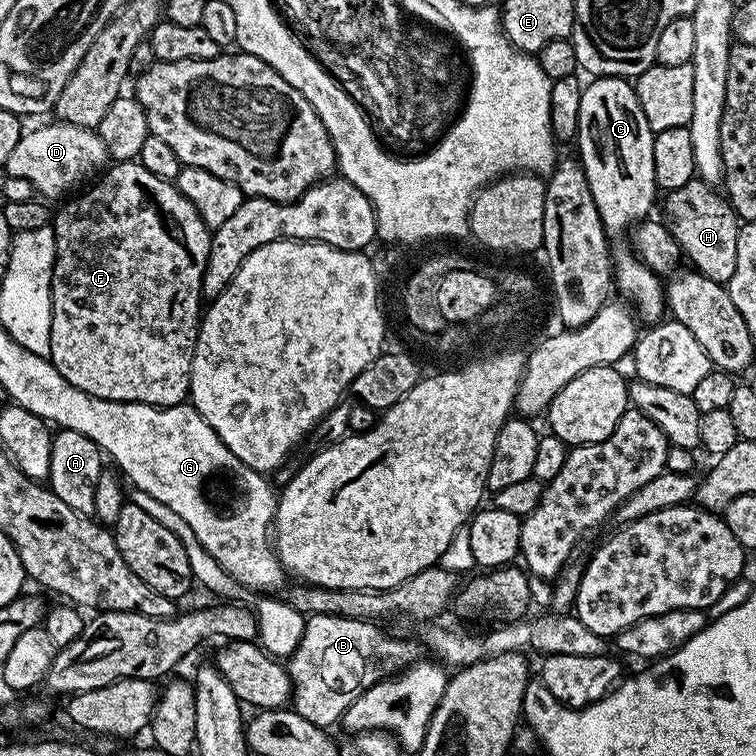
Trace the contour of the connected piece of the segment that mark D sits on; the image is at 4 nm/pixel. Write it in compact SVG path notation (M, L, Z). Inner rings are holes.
M57 120L51 123L30 132L25 131L4 165L7 175L26 178L33 189L48 200L58 198L68 191L71 193L84 180L90 177L93 179L107 165L109 159L105 143L95 129Z

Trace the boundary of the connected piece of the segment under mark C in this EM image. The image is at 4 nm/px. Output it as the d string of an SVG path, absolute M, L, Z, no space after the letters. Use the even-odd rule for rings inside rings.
M616 76L595 77L588 83L583 87L582 101L579 103L575 139L579 152L578 161L585 172L589 190L604 227L607 233L614 235L643 221L651 213L649 211L654 204L654 198L658 195L654 178L655 133L650 130L646 114L638 102L635 85L629 79Z

